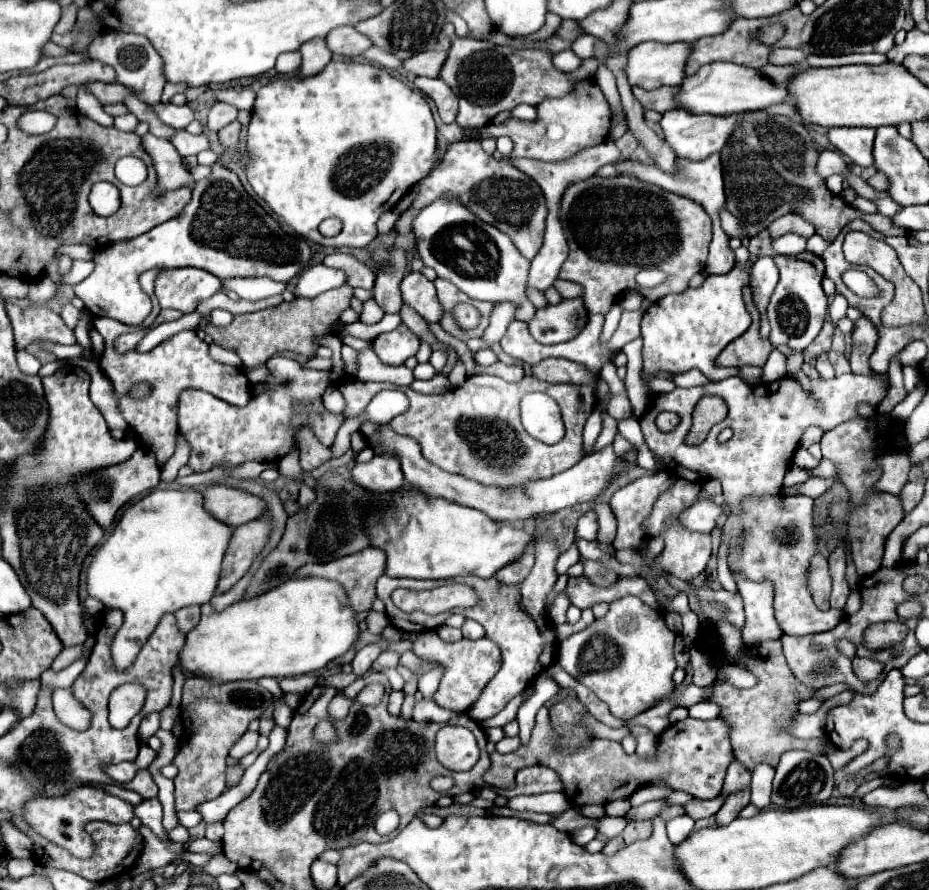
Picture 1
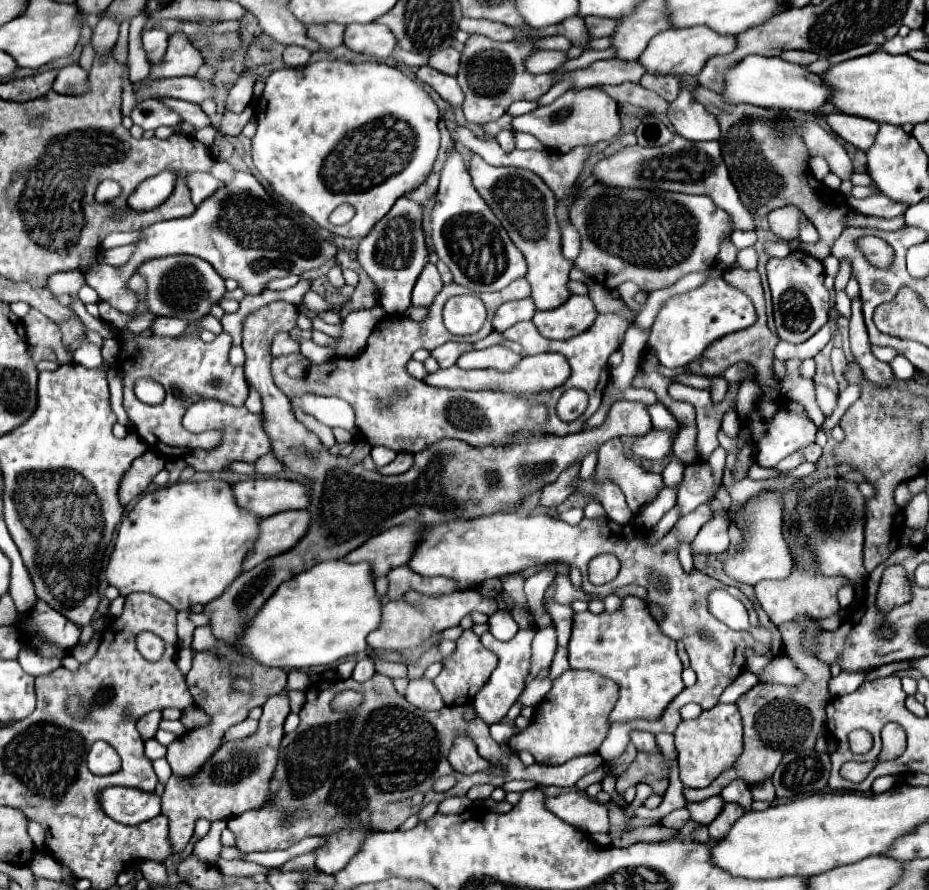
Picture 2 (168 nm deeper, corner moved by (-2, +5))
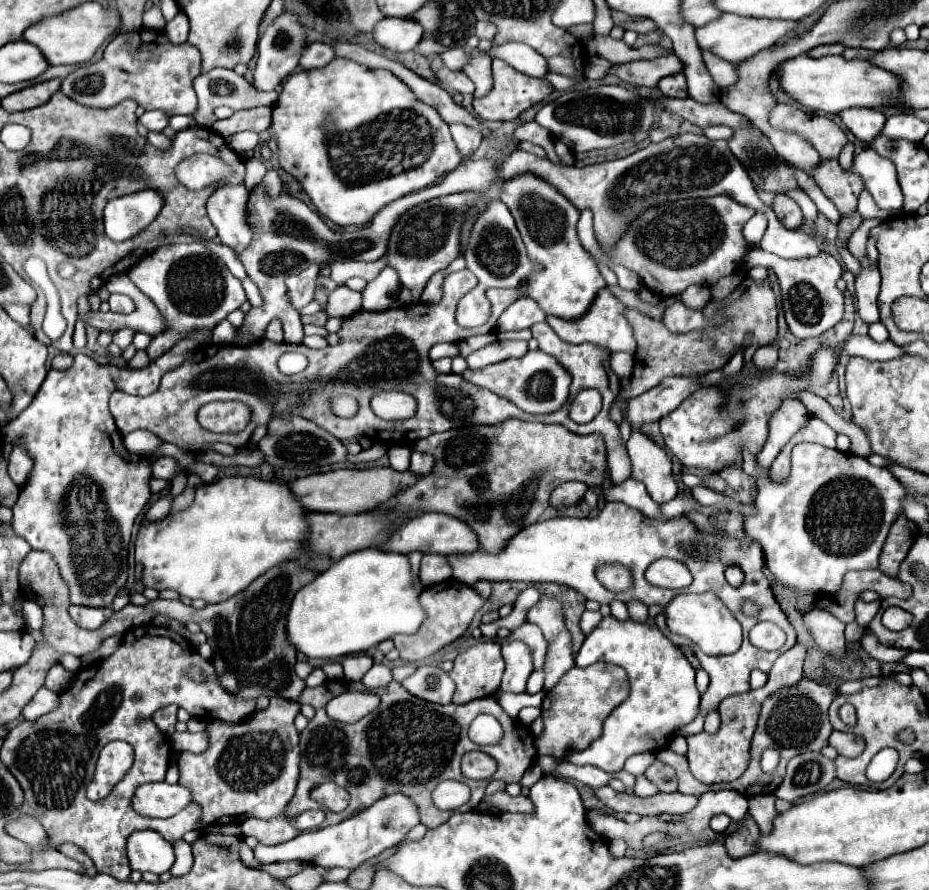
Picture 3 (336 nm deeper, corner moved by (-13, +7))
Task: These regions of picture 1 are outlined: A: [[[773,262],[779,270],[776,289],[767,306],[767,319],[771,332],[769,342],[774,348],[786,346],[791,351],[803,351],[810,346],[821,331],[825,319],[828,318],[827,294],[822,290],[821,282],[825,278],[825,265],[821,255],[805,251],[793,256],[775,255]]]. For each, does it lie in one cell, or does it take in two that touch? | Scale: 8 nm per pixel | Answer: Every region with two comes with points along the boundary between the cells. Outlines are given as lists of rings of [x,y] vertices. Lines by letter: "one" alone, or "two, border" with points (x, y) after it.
A: one

